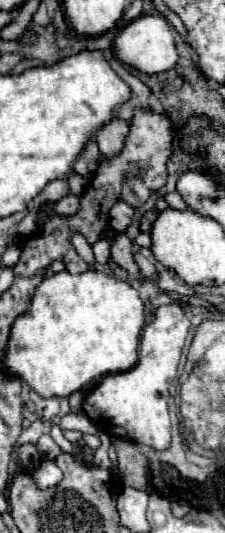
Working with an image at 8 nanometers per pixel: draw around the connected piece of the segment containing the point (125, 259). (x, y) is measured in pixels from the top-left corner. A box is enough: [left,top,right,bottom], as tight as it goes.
[110,234,144,276]

